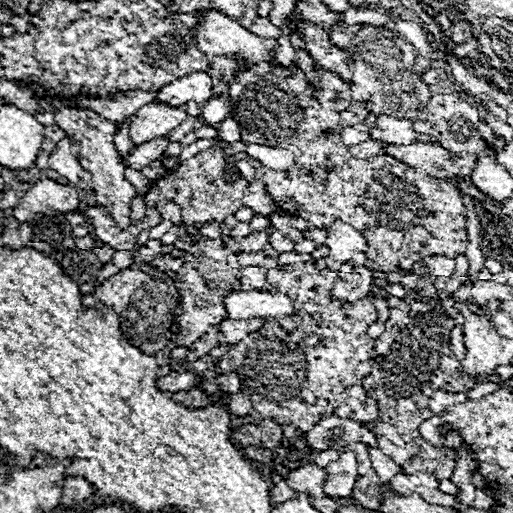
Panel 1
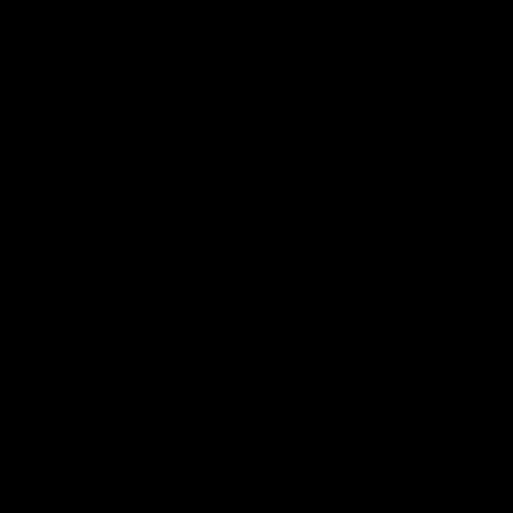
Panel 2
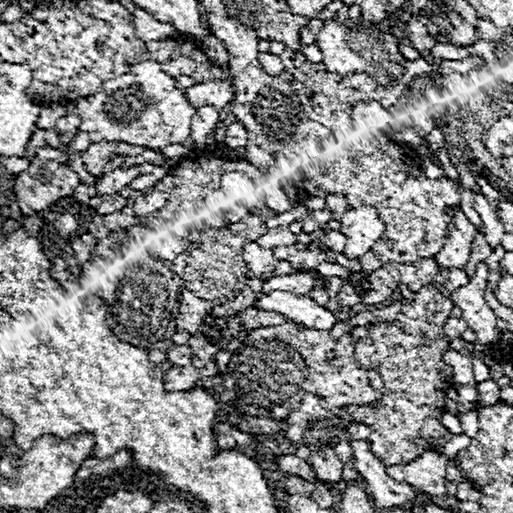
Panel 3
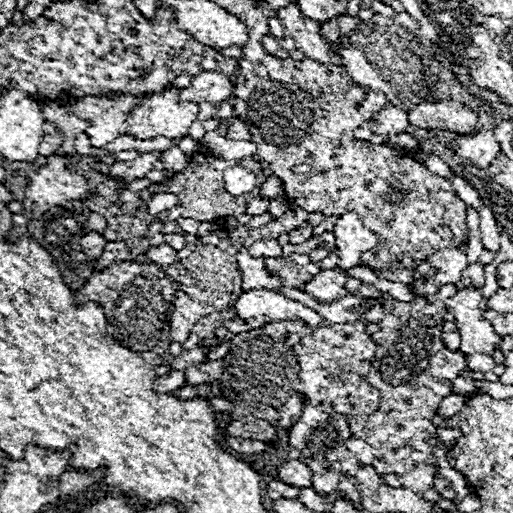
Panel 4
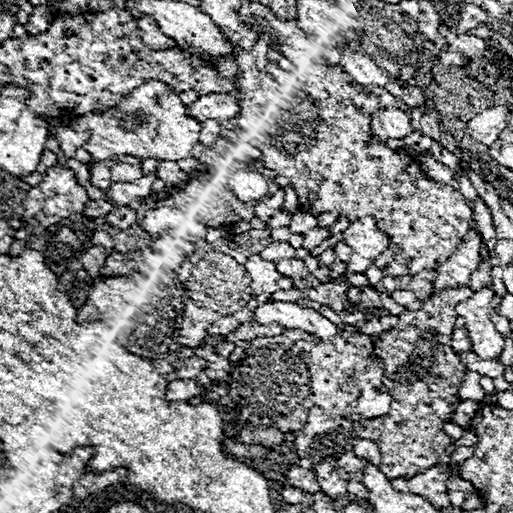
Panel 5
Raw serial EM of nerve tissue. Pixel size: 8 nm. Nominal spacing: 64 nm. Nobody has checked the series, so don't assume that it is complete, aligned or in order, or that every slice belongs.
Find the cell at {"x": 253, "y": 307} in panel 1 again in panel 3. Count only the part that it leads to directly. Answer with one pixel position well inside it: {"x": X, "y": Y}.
{"x": 301, "y": 310}

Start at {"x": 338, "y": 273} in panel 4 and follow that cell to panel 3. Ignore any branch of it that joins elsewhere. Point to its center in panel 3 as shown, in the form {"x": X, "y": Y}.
{"x": 304, "y": 284}

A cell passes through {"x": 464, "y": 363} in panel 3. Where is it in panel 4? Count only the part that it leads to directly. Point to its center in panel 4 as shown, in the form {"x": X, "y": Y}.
{"x": 464, "y": 385}

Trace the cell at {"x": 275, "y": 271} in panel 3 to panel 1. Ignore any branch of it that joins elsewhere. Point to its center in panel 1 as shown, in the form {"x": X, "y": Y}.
{"x": 255, "y": 277}

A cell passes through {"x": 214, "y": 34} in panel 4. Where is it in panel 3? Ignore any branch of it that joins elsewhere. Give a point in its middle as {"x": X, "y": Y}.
{"x": 169, "y": 4}

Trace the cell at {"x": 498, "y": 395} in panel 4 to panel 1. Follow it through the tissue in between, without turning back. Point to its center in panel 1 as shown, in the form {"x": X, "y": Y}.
{"x": 415, "y": 359}

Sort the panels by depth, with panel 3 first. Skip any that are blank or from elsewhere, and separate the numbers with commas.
3, 5, 4, 1

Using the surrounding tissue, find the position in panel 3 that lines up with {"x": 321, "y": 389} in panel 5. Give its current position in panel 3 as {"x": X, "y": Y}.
{"x": 317, "y": 379}

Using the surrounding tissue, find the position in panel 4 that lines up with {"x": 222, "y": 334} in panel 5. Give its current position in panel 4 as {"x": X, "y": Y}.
{"x": 212, "y": 327}

